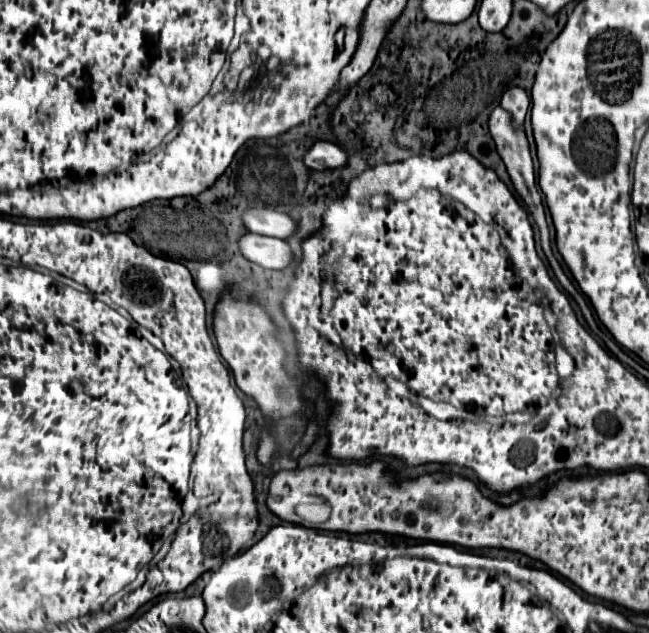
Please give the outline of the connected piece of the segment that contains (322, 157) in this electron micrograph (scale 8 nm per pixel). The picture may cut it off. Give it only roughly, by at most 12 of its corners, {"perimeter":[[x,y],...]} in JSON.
{"perimeter":[[315,142],[305,154],[307,168],[341,168],[345,152],[333,142]]}

